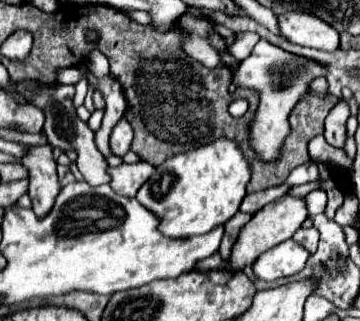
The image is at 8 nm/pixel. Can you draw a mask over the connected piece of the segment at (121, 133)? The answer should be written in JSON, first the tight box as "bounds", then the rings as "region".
{"bounds":[110,118,134,156],"region":[[[122,118],[112,134],[110,134],[110,150],[114,156],[124,156],[128,150],[130,150],[130,144],[132,144],[132,138],[134,138],[134,132],[132,132],[132,126],[126,118]]]}

